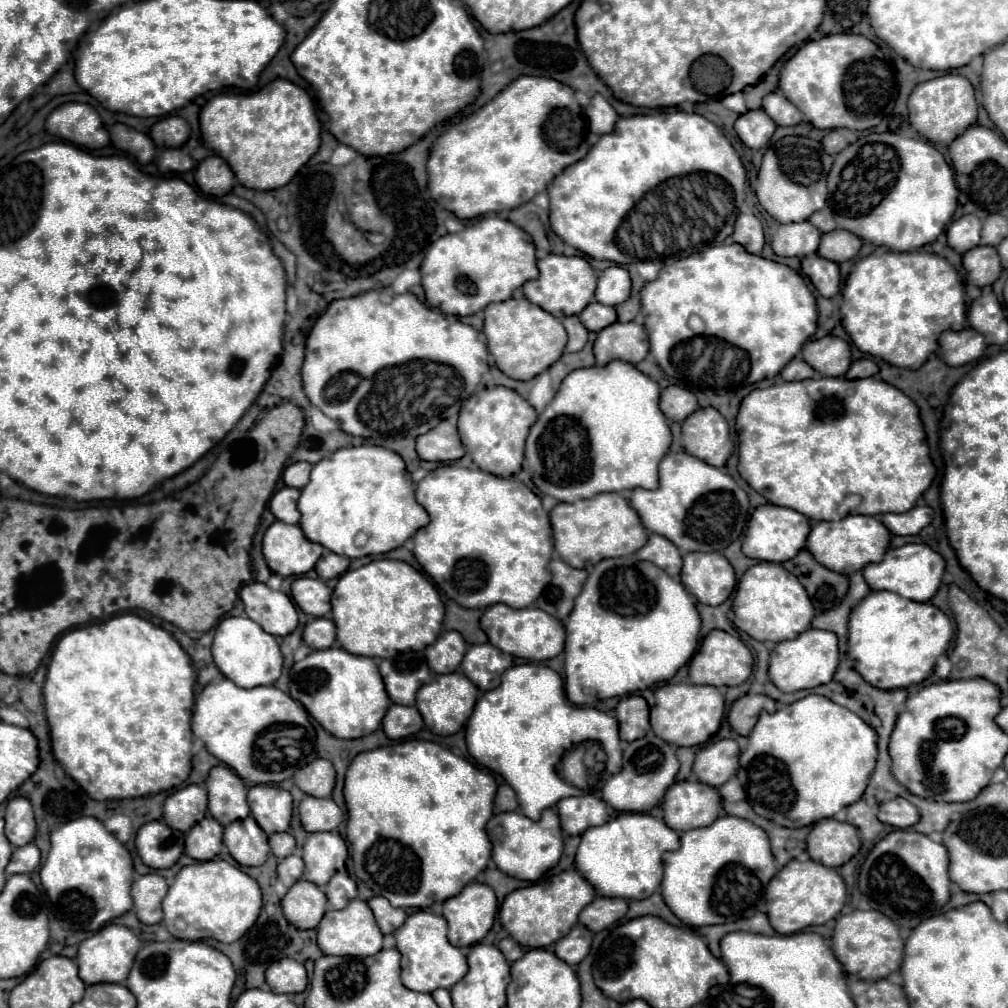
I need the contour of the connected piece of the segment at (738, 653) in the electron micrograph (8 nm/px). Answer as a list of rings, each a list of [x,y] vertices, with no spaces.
[[[714,629],[704,637],[700,649],[692,657],[692,661],[688,665],[688,677],[694,685],[714,685],[714,687],[742,685],[752,673],[752,663],[754,663],[752,653],[738,637],[734,637],[726,631]]]

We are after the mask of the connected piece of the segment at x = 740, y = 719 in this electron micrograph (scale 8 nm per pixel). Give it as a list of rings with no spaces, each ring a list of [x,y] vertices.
[[[748,693],[748,695],[734,701],[734,705],[728,711],[728,723],[738,735],[748,735],[754,729],[754,725],[758,721],[758,715],[762,711],[774,713],[776,703],[768,695]]]

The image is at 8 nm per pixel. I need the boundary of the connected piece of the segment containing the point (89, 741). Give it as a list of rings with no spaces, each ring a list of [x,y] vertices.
[[[126,613],[126,615],[116,615],[108,619],[106,623],[96,623],[88,627],[80,627],[74,631],[68,631],[56,645],[46,681],[42,687],[42,699],[44,699],[44,709],[46,709],[46,719],[50,725],[50,741],[52,741],[52,753],[54,759],[62,765],[62,769],[80,783],[80,787],[98,801],[104,799],[128,799],[128,797],[144,797],[144,795],[154,795],[160,791],[174,789],[186,781],[186,777],[192,771],[192,729],[190,729],[190,717],[192,717],[192,705],[194,705],[194,681],[196,681],[196,671],[192,665],[192,659],[188,653],[178,645],[178,641],[166,633],[162,627],[156,627],[152,621],[146,621],[138,615]]]

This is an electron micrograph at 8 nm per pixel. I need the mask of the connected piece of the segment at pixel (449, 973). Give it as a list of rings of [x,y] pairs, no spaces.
[[[428,911],[412,913],[404,921],[404,925],[396,929],[396,933],[392,933],[392,937],[396,939],[396,949],[402,955],[402,983],[408,989],[420,993],[432,993],[438,987],[450,989],[456,981],[460,981],[460,977],[464,977],[464,973],[468,971],[466,957],[458,947],[450,945],[446,933],[448,925],[444,917]]]

